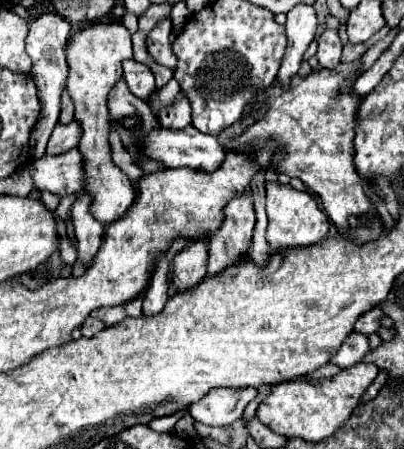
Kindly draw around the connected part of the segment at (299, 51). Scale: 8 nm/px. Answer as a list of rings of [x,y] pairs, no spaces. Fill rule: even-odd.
[[[296,5],[288,11],[286,21],[286,35],[288,35],[288,47],[282,57],[280,71],[276,75],[276,83],[282,85],[282,89],[290,87],[290,81],[300,69],[302,55],[308,49],[310,41],[316,35],[316,13],[310,5]]]

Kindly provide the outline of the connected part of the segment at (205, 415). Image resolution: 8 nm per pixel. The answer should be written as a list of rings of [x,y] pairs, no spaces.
[[[214,389],[206,399],[190,405],[190,415],[194,421],[204,425],[232,425],[256,395],[256,389]]]

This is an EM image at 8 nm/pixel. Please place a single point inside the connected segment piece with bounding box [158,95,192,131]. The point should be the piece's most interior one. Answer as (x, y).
(178, 117)

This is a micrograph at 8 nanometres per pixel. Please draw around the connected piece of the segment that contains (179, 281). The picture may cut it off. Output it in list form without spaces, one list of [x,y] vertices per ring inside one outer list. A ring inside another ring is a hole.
[[[204,239],[190,241],[182,251],[174,255],[172,283],[178,287],[178,291],[190,289],[206,277],[206,255],[208,243]]]

